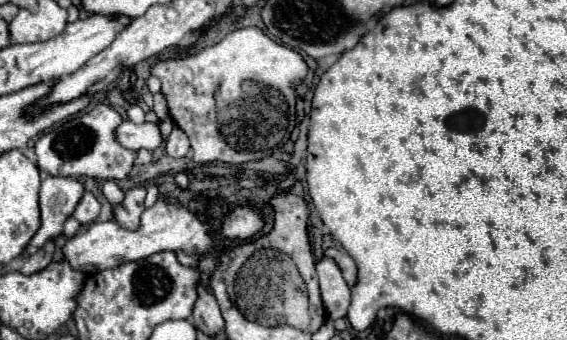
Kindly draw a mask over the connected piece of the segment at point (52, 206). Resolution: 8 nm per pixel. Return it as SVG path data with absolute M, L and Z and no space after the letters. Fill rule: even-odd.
M48 177L40 187L40 211L42 225L24 255L36 253L48 239L62 235L62 225L70 217L84 195L84 185L74 177Z

